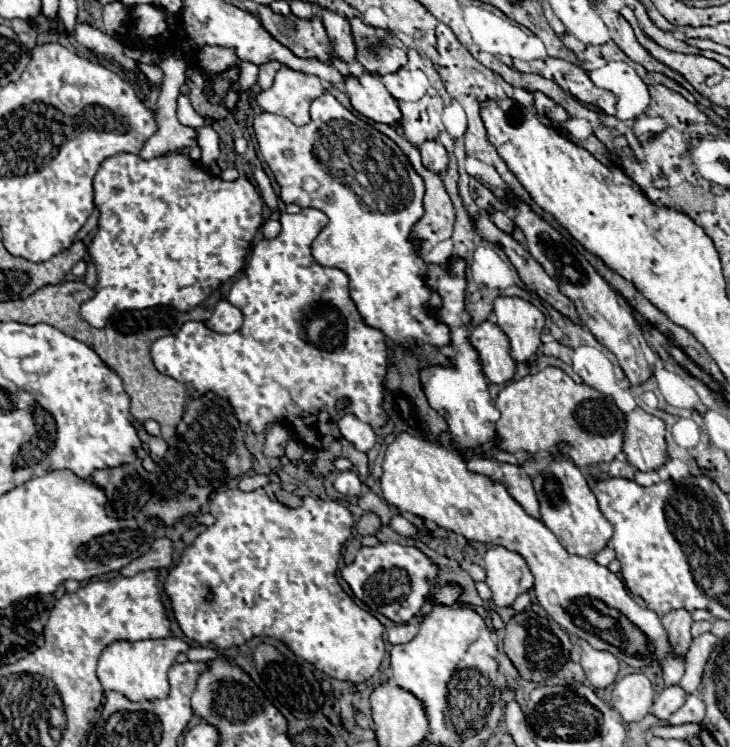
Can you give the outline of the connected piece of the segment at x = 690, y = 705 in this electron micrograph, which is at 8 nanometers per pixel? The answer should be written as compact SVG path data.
M691 694L687 698L687 702L669 718L669 724L671 726L679 726L679 724L687 724L687 722L695 722L695 724L701 724L705 716L705 704L699 696Z

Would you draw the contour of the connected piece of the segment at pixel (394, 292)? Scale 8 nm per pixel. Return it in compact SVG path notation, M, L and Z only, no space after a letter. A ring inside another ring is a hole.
M329 92L313 100L311 122L307 126L297 128L283 116L261 112L253 122L253 130L261 154L281 188L279 198L285 204L291 202L301 208L319 208L329 216L329 224L315 238L311 252L321 266L339 268L349 276L349 292L365 324L379 328L385 334L389 346L415 344L417 340L429 342L437 348L447 346L449 328L445 324L439 324L429 316L429 312L425 312L425 304L431 304L431 308L439 308L441 298L425 286L423 276L427 274L427 264L421 260L421 256L415 254L417 242L409 240L413 224L423 216L421 200L425 186L399 146L377 128L343 108ZM307 178L315 178L319 188L307 192L303 188L303 182Z

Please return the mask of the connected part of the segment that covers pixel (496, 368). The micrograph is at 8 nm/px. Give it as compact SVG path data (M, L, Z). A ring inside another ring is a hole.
M483 322L471 330L471 344L479 352L485 376L495 384L505 384L515 376L515 360L511 358L511 346L507 334L493 324Z

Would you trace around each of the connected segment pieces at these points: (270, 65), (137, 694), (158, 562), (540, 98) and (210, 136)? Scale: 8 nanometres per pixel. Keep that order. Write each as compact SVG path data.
M265 62L265 64L261 64L259 66L259 80L257 80L257 84L263 88L263 90L267 90L271 84L273 84L273 76L275 76L275 72L281 68L281 64L279 62Z
M159 638L159 640L141 640L141 642L127 642L119 640L109 644L97 668L97 678L103 690L115 690L125 694L129 700L155 700L165 698L169 694L167 670L173 666L179 652L187 652L189 644L181 638Z
M159 536L159 538L155 538L155 542L151 544L151 550L147 554L133 560L129 566L125 566L121 570L121 576L135 576L143 570L171 568L171 566L173 566L173 540L169 540L167 536Z
M533 92L533 102L535 102L537 114L549 118L551 122L565 122L569 118L569 114L559 104L555 104L551 98L547 98L541 92Z
M197 128L197 142L199 148L203 152L203 160L199 160L199 166L203 166L205 170L211 170L211 166L215 164L215 160L219 158L219 136L213 128Z

